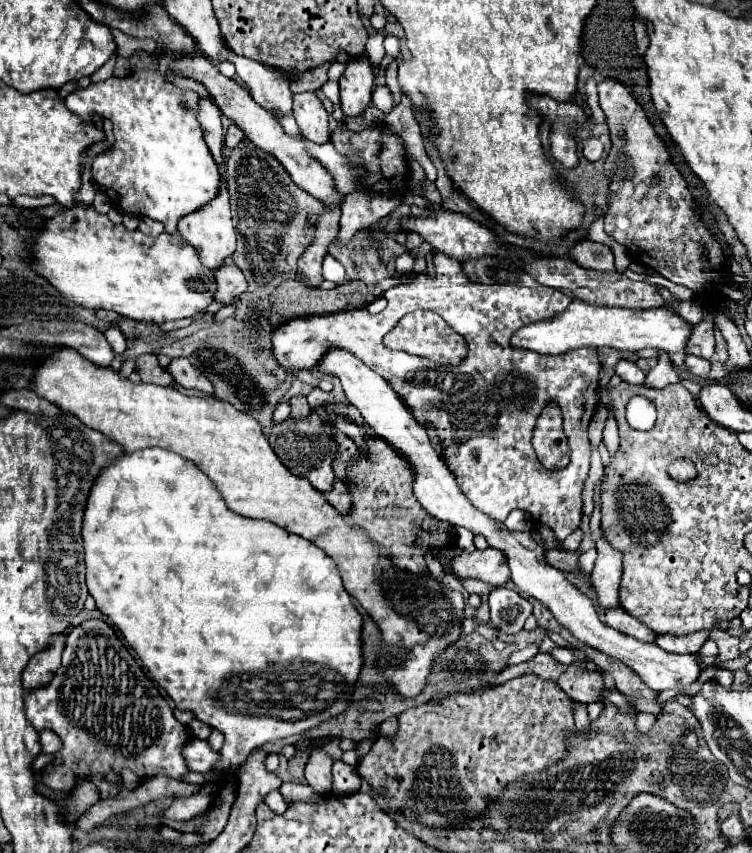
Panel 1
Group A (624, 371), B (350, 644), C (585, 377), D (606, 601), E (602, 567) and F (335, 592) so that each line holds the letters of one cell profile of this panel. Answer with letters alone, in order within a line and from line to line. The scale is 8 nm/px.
A
B F
C
D E

